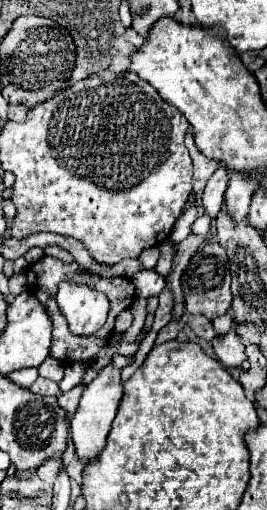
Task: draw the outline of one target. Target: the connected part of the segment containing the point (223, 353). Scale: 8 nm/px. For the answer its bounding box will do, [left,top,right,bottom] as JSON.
[212,329,246,367]

